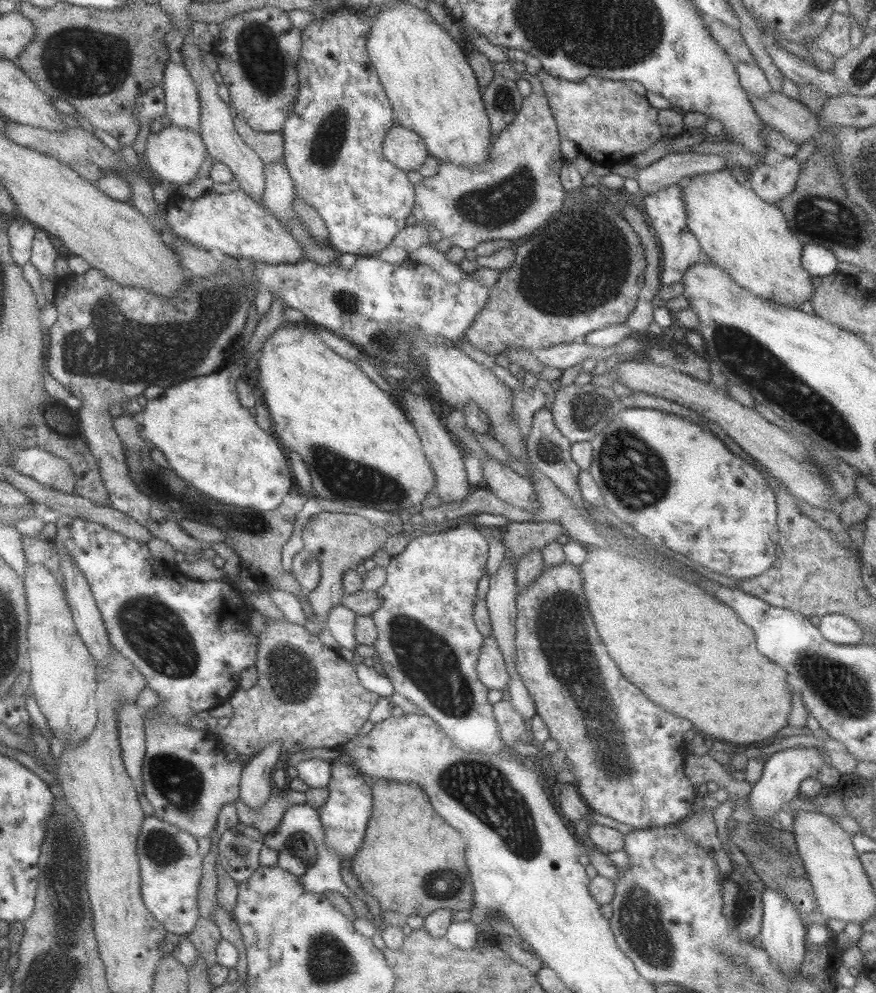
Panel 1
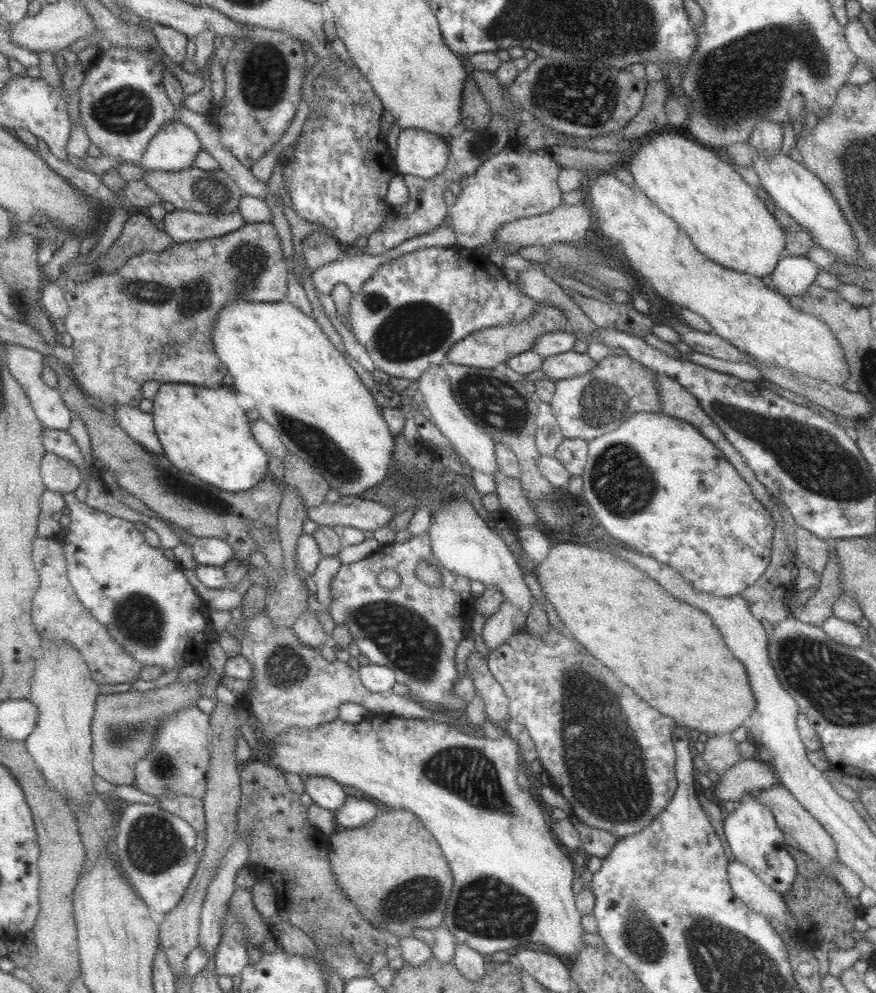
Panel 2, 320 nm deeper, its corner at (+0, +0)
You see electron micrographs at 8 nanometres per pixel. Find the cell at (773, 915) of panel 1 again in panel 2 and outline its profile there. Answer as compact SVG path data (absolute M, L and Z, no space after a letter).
M750 795L746 796L735 806L732 813L725 814L723 828L723 841L730 858L747 866L763 884L780 895L791 886L797 868L793 858L786 851L783 841L786 835L777 828L775 819L766 806L750 798Z

